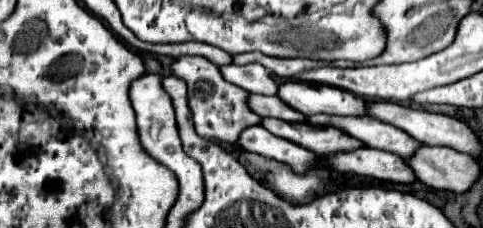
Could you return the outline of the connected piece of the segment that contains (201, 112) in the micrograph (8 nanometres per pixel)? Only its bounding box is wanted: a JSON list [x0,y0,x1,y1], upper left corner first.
[171,56,261,144]

